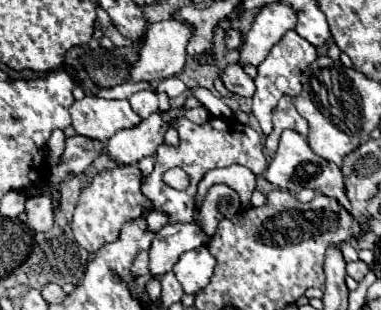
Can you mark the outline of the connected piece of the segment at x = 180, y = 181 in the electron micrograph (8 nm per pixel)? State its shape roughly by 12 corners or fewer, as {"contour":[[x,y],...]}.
{"contour":[[171,170],[165,174],[165,182],[177,190],[189,184],[183,170]]}

